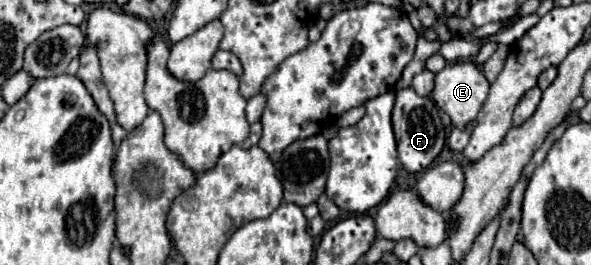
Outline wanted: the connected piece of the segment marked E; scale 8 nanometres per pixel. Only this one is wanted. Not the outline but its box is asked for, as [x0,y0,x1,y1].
[432,61,490,129]

